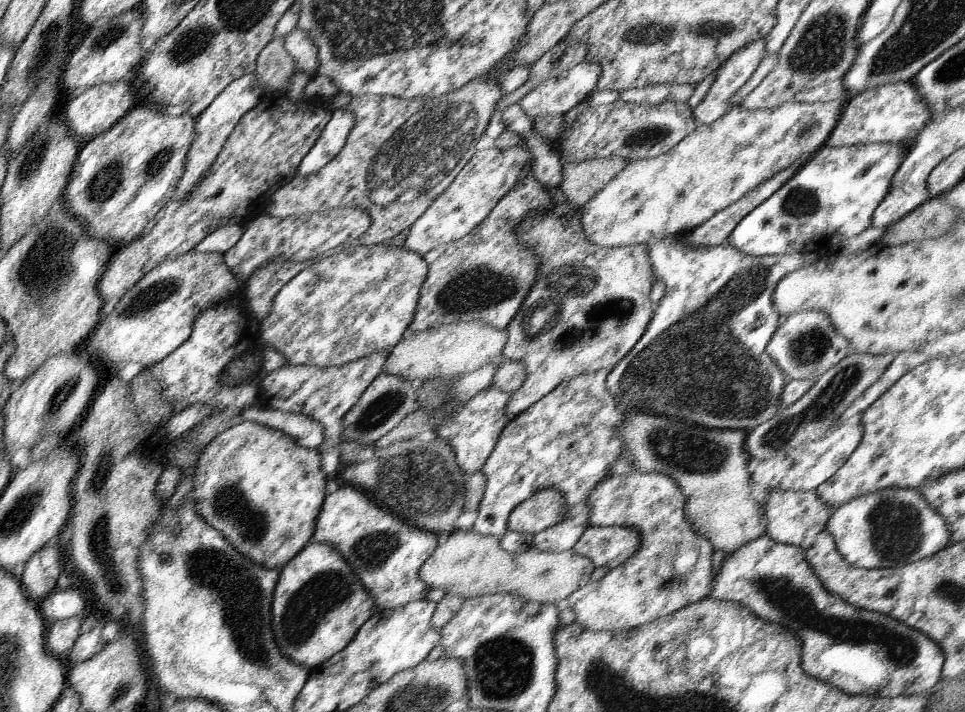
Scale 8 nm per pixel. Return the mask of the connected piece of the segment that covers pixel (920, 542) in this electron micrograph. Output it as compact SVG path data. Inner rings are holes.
M888 487L873 493L864 493L851 498L844 504L831 508L824 532L834 541L835 551L845 563L857 569L889 569L901 567L923 558L932 556L949 546L949 532L944 519L936 514L922 499L915 489L897 489Z

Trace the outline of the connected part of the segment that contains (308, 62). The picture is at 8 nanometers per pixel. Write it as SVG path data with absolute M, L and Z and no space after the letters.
M296 26L282 42L285 53L294 62L294 70L299 73L315 76L318 63L316 49L307 34Z

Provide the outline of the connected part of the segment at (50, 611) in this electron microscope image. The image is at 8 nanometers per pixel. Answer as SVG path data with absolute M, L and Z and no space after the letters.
M55 586L54 590L37 604L37 610L45 625L49 626L73 617L83 606L86 604L79 590L70 587L62 590Z

